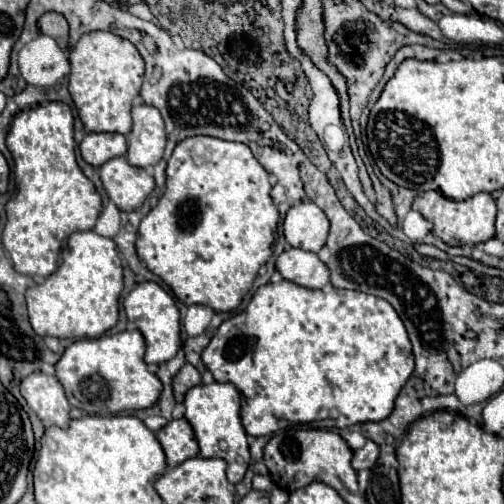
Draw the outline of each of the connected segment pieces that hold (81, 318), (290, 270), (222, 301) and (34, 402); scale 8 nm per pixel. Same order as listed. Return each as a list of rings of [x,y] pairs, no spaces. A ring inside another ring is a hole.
[[[73,232],[61,252],[63,262],[43,284],[27,290],[29,322],[39,336],[97,338],[119,322],[123,264],[117,244],[97,232]]]
[[[289,248],[277,258],[277,270],[285,280],[305,288],[325,288],[329,284],[329,268],[315,252]]]
[[[213,136],[181,140],[167,164],[167,190],[159,204],[141,220],[137,254],[145,266],[161,276],[185,304],[211,306],[217,312],[235,310],[251,288],[259,268],[271,258],[279,210],[271,198],[271,174],[259,164],[249,146]]]
[[[29,374],[21,382],[21,394],[29,408],[45,422],[45,426],[69,426],[71,404],[65,396],[61,382],[47,374]]]

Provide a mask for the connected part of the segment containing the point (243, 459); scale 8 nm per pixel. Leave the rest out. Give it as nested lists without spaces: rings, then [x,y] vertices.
[[[201,384],[191,388],[185,394],[185,418],[193,426],[193,432],[199,442],[199,454],[203,458],[223,458],[227,466],[227,478],[231,484],[237,484],[243,480],[247,468],[249,468],[249,444],[247,444],[247,434],[239,418],[239,390],[233,384]]]

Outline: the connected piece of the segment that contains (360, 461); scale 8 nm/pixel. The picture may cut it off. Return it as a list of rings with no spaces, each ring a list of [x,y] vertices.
[[[369,440],[361,450],[355,450],[355,452],[353,452],[353,462],[351,462],[351,466],[353,466],[357,472],[363,470],[363,468],[371,468],[371,466],[375,464],[377,456],[379,456],[379,446]]]

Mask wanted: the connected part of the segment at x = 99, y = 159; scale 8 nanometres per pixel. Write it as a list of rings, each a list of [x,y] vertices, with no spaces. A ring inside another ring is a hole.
[[[87,134],[79,146],[81,156],[87,164],[99,168],[111,158],[123,156],[127,152],[127,140],[123,134]]]

